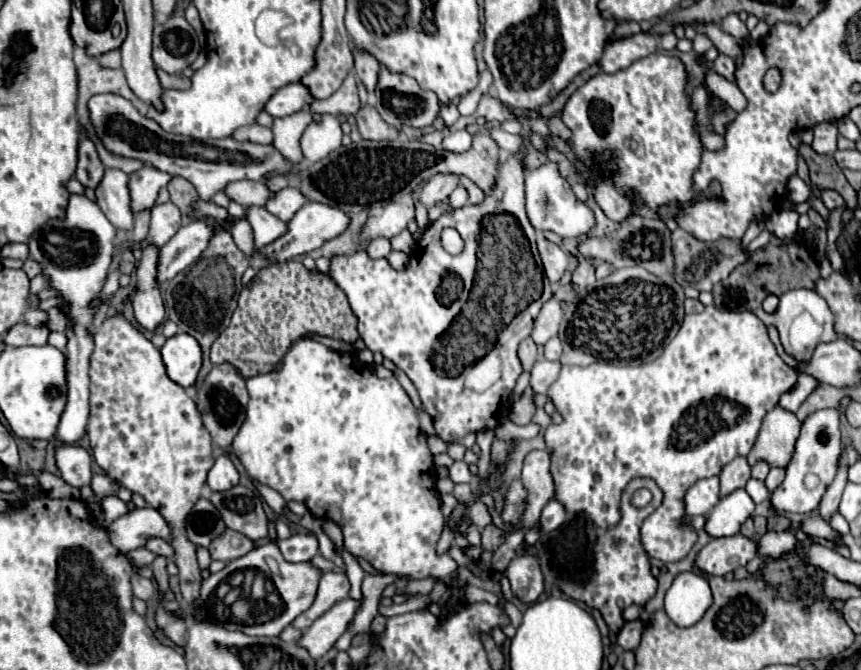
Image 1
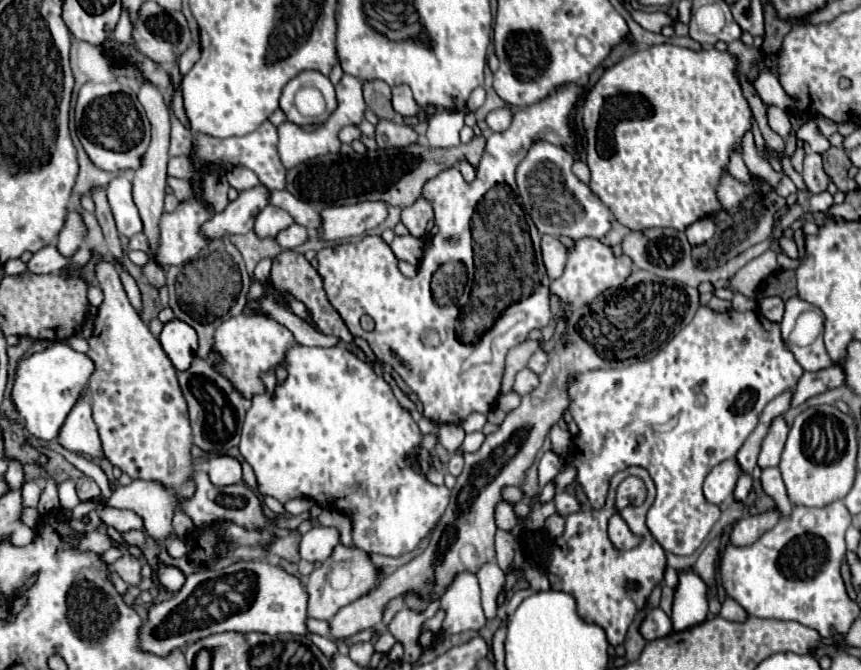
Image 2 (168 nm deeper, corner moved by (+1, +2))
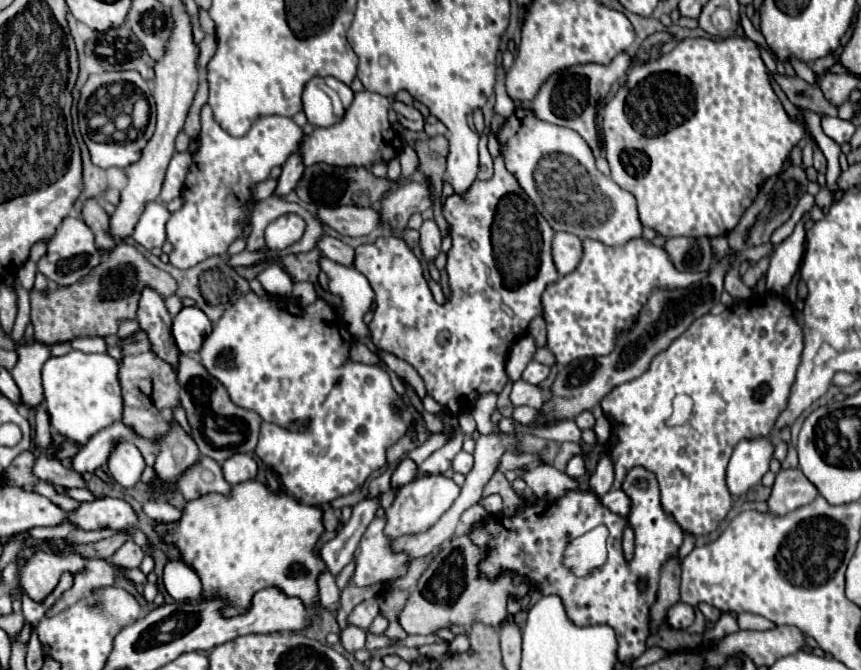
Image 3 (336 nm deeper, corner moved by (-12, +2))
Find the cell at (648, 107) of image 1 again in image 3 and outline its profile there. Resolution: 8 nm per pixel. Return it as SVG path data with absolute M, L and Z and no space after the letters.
M730 37L724 41L710 41L710 39L684 39L680 41L670 53L662 55L660 59L636 65L630 75L628 75L628 83L624 83L618 93L608 99L608 103L602 109L602 147L604 147L604 157L610 165L610 175L612 181L618 183L622 189L630 191L636 197L638 203L638 217L640 223L644 227L654 229L658 235L664 237L716 237L716 235L728 235L740 221L742 213L750 207L750 203L756 199L762 183L776 175L782 169L782 163L786 161L786 157L790 155L792 147L800 141L800 139L808 139L810 137L810 129L808 125L798 125L794 121L788 119L788 115L784 113L784 107L780 103L780 99L776 97L772 85L770 85L770 77L768 77L768 69L760 57L758 45L750 39L740 39L740 37Z

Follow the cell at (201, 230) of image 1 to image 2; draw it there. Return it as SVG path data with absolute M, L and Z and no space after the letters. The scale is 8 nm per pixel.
M257 185L243 191L235 201L227 205L225 211L213 213L213 217L203 225L203 233L209 239L219 239L233 233L247 233L253 229L257 213L269 203L269 189Z

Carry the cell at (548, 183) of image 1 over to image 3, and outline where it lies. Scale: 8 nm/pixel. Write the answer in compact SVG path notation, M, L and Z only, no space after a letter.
M516 109L498 133L508 171L518 179L524 193L532 199L538 213L550 223L554 231L566 231L580 239L596 239L606 245L624 245L624 241L640 237L642 223L636 213L636 199L632 193L620 189L610 177L602 175L594 165L594 155L586 141L572 129L548 125L534 117L532 111Z

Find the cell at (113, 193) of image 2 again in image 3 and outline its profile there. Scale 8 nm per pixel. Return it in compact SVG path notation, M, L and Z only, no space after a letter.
M148 201L134 227L134 233L132 233L134 241L146 249L162 247L162 243L166 241L164 225L166 225L168 217L170 217L170 211L166 207L160 207L158 203Z

